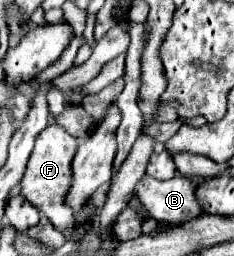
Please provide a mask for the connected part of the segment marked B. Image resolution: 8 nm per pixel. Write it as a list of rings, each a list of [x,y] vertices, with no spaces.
[[[145,174],[143,180],[139,180],[139,186],[135,186],[135,196],[159,222],[181,224],[203,214],[197,204],[195,184],[185,176],[157,180]]]

